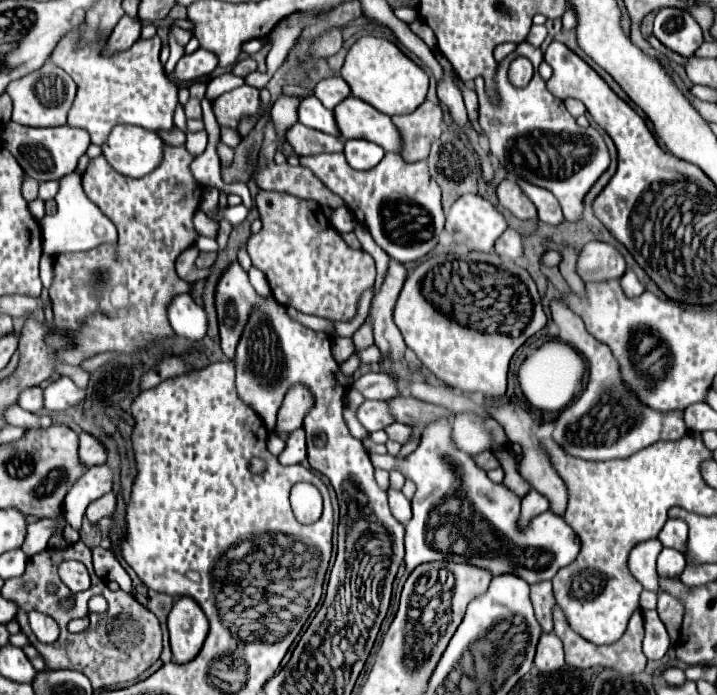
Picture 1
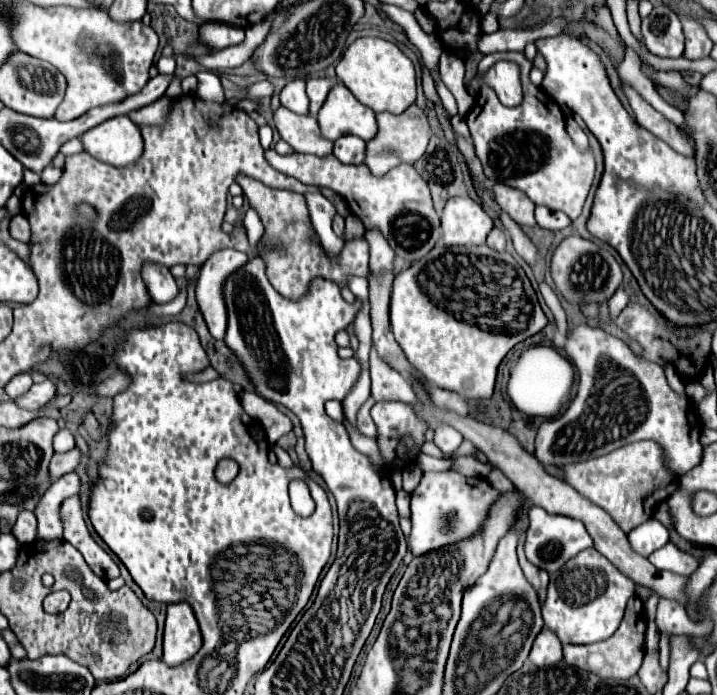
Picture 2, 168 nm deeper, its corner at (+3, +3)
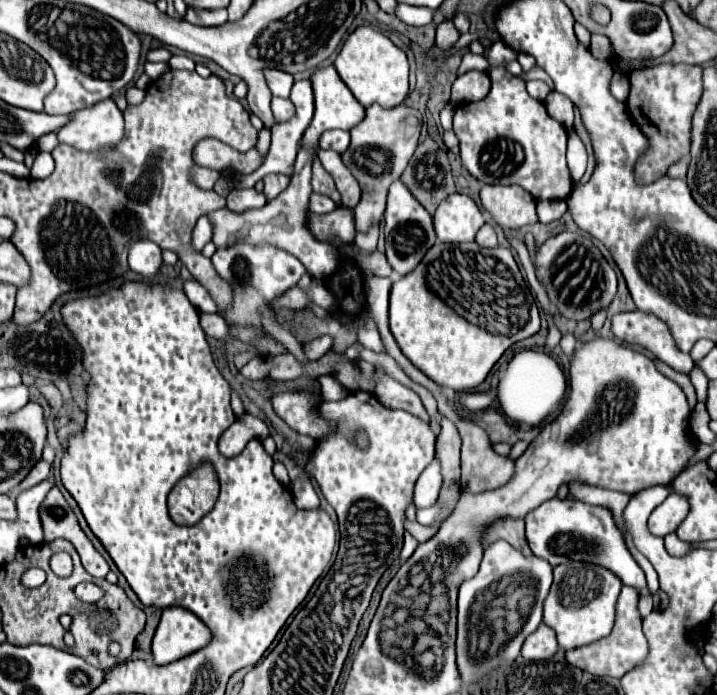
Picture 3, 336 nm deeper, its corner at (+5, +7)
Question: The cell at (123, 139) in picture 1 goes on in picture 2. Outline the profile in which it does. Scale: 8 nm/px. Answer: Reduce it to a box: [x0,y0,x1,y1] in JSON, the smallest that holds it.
[81,115,143,167]

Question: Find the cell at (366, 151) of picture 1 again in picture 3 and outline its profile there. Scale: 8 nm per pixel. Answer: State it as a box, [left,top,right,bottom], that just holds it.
[321,131,349,155]

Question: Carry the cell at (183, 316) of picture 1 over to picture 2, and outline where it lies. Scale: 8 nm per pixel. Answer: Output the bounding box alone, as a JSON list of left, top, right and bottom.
[143,265,179,303]

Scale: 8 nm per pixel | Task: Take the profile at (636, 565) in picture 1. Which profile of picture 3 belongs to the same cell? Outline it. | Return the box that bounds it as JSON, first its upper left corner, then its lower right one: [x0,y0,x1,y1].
[647,495,689,537]

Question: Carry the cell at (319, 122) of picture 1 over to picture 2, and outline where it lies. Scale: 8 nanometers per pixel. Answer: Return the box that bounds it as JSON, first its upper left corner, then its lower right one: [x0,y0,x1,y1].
[281,79,309,115]

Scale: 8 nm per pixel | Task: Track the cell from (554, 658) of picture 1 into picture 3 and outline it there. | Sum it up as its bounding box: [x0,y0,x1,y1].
[521,623,559,661]

